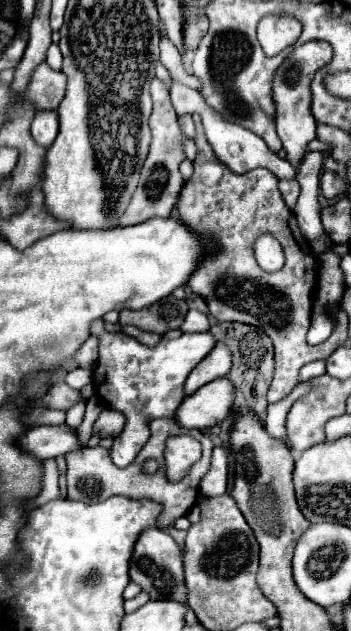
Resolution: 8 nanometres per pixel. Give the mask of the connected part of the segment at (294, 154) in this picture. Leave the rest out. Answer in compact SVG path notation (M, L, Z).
M312 40L312 42L302 44L300 48L294 48L274 74L272 92L274 92L274 104L276 104L276 130L284 144L284 150L288 152L286 158L294 166L300 162L300 156L304 152L308 152L306 144L316 138L316 120L310 110L310 100L312 100L310 82L312 82L316 70L322 68L324 64L328 64L330 58L332 58L332 46L328 42Z

